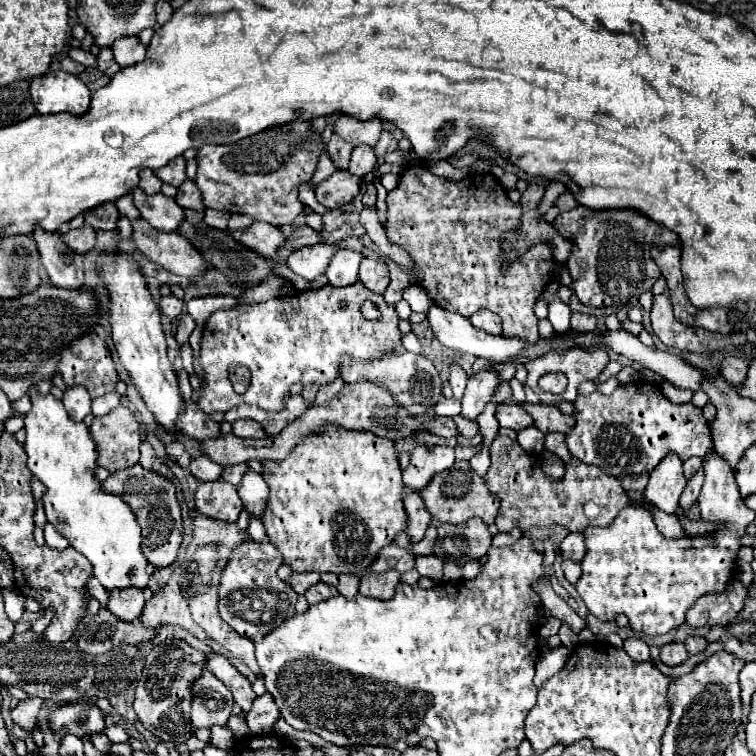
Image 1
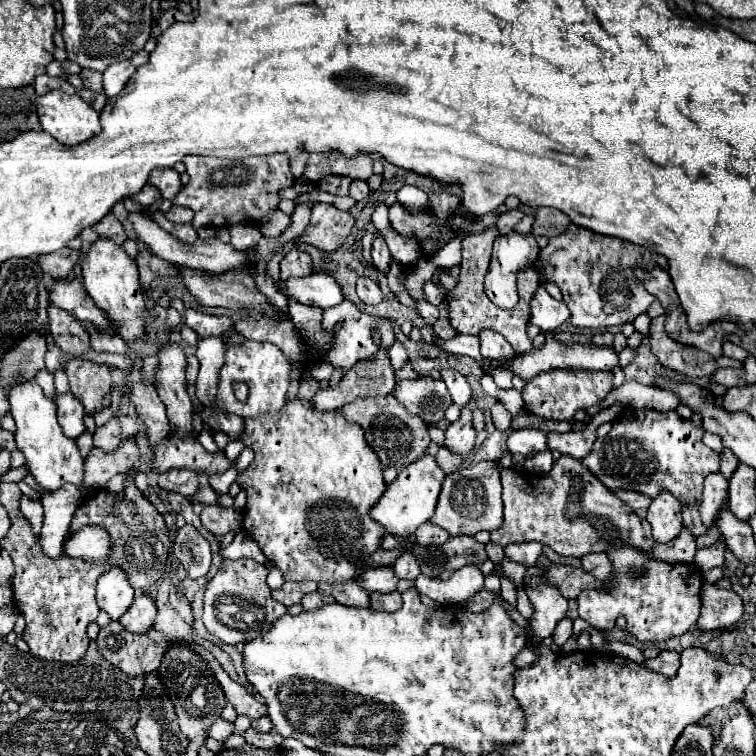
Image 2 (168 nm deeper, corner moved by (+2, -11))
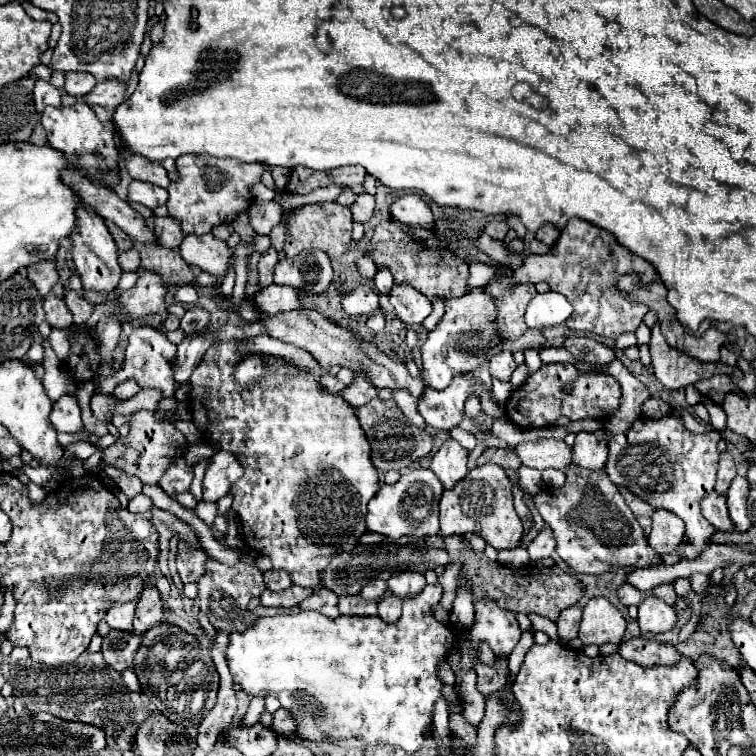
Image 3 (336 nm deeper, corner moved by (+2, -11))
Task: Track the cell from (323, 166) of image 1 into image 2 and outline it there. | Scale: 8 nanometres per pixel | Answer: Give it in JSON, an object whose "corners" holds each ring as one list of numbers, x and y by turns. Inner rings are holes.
{"corners":[[302,202,302,204,296,206,296,210,294,210,294,214,292,214,292,226,280,234,278,242,288,244,288,242,292,242,296,236,300,236,300,234,304,232,304,228,306,228,308,222,310,222,312,204,314,204,314,202]]}

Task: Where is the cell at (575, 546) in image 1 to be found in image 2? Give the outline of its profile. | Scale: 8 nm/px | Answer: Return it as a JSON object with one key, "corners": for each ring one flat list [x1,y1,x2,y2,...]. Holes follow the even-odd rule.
{"corners":[[590,552,588,556,580,558,580,564,582,564,584,572,590,572,598,580,606,580,612,576,612,566,604,552]]}

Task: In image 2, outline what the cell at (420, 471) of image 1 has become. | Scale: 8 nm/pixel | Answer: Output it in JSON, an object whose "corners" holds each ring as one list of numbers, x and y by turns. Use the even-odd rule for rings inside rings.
{"corners":[[422,456,420,460,416,460,414,464,408,464,398,478,386,486,386,492,382,494,382,498,378,500,378,504,370,510,370,516,382,524,386,528,386,532,400,536,400,538,408,538,416,532,416,528,424,522,430,520,430,516,434,514,436,508,436,500,440,494,440,486,442,480,446,478,444,470,438,466,434,456]]}

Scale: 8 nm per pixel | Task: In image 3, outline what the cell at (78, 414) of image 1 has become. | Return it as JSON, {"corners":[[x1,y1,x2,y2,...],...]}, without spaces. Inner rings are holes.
{"corners":[[64,394,60,400,52,404,50,412,50,422,56,428,56,432,80,432,82,430,82,420,80,420,80,406,74,396]]}

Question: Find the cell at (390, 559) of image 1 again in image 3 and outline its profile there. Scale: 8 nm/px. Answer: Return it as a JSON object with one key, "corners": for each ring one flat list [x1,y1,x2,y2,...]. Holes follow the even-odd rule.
{"corners":[[374,580,374,582,366,584,366,586,360,590,360,596,362,596,364,600,378,600,384,592,386,592,386,582,384,582,384,580]]}

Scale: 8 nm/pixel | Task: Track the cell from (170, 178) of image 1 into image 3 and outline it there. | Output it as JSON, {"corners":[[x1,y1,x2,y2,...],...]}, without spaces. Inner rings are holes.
{"corners":[[122,146,122,160,124,160,124,168,130,172,134,180,142,180,142,182,168,188,170,178,160,162,146,160,144,156,134,156,132,152,126,152,126,146]]}

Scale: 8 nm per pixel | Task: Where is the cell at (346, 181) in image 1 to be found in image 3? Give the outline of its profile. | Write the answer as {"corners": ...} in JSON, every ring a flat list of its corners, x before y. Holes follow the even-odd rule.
{"corners":[[316,202,300,206,288,216,286,224,288,224,288,234,286,234,284,252,288,258,298,256,302,250,324,250,332,260,336,260,346,252,352,236,350,208,338,202]]}

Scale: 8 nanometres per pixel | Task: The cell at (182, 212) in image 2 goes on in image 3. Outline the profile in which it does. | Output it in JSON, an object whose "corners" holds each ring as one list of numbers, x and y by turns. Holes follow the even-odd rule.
{"corners":[[170,216,154,220,154,236,162,248,170,248,170,250,178,248,182,244,182,238,184,238,178,222,172,220]]}

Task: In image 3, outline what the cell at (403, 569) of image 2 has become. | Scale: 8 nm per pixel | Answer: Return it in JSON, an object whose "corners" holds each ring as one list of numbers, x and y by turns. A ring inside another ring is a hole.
{"corners":[[398,572,386,584,394,596,406,600,406,596,418,596,418,592,422,592,422,588,426,586,426,580,424,574,418,572]]}

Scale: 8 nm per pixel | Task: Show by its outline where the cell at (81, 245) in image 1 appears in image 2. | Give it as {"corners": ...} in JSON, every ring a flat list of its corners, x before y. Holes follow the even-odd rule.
{"corners":[[62,248,62,252,52,252,50,256,40,256,40,266,52,278,60,280,60,278,66,278,72,272,78,258,80,258,80,250]]}

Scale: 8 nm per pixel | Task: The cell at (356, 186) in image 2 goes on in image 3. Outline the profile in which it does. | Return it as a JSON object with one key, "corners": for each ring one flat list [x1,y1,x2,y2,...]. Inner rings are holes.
{"corners":[[360,194,358,200,350,206,350,212,352,212,354,222,360,222,360,224,368,222,372,218,372,214,374,214,374,196]]}

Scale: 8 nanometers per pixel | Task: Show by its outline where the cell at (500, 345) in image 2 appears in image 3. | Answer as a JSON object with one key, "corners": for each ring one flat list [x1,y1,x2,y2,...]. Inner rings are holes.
{"corners":[[498,352,490,356,490,376,502,382,510,382,512,372,516,370,516,362,512,358,512,352]]}

